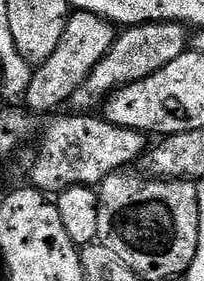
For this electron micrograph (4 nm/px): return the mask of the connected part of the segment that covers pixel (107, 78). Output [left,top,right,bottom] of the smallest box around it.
[70,21,188,111]

